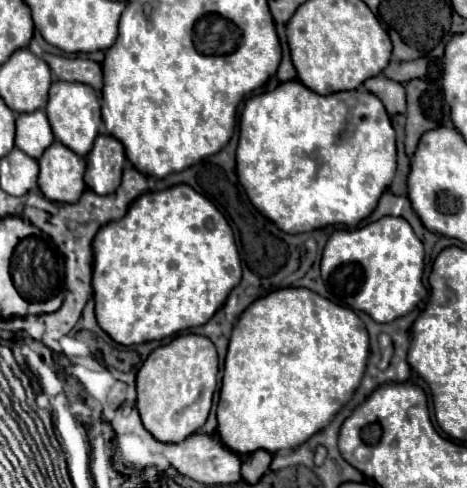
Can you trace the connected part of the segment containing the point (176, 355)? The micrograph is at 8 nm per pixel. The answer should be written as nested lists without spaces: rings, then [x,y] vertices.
[[[183,334],[155,348],[137,372],[137,410],[145,430],[159,442],[183,442],[201,430],[217,388],[217,350],[205,336]]]

